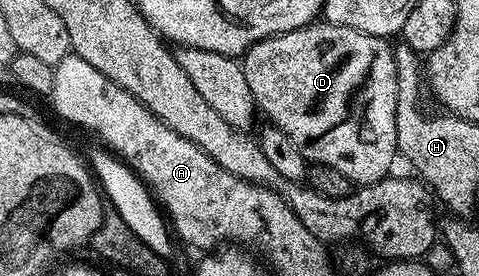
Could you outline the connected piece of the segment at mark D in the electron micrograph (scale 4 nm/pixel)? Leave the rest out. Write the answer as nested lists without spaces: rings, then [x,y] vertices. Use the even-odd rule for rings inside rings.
[[[315,21],[306,27],[292,29],[288,33],[280,33],[268,37],[259,43],[253,43],[246,50],[246,54],[241,56],[241,67],[244,77],[247,78],[248,86],[252,91],[252,97],[257,103],[257,110],[262,115],[266,114],[271,124],[280,128],[284,133],[288,133],[288,141],[300,149],[300,153],[305,157],[307,164],[317,165],[322,169],[329,169],[336,173],[344,173],[353,184],[366,186],[378,183],[387,178],[394,167],[394,159],[398,155],[398,142],[396,141],[396,105],[398,104],[398,78],[396,77],[396,61],[394,60],[394,47],[387,40],[360,33],[356,29],[348,29],[344,25],[336,25],[325,21]]]

